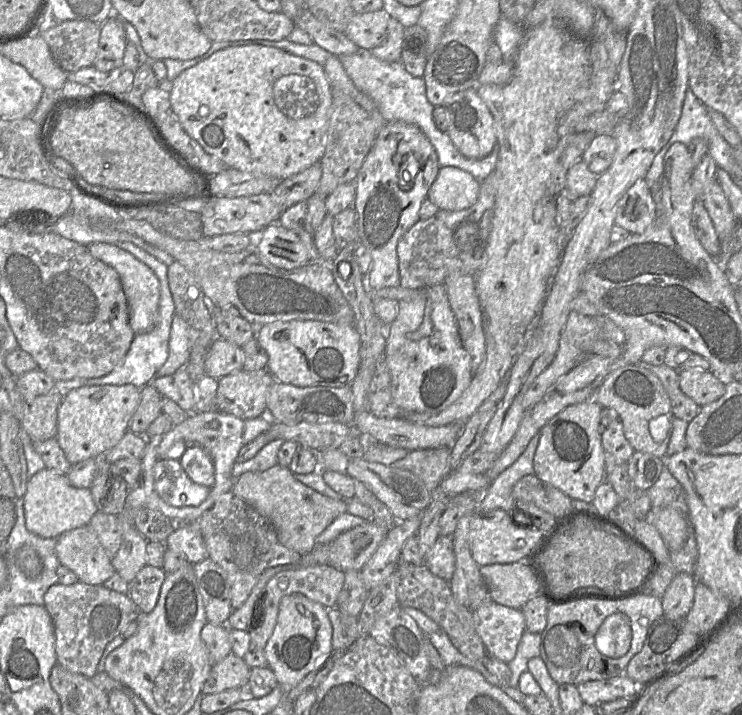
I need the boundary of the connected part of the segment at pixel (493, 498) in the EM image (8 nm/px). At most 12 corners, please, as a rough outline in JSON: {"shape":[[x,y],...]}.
{"shape":[[538,432],[519,458],[495,478],[479,499],[477,510],[515,507],[512,489],[534,475]]}

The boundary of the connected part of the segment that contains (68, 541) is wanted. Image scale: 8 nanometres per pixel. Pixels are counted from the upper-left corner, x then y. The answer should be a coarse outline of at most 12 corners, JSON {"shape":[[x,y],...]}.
{"shape":[[89,525],[61,534],[55,552],[78,582],[115,573]]}

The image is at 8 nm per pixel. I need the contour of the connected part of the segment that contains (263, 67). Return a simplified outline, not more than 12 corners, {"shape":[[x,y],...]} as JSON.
{"shape":[[234,46],[166,87],[229,168],[284,180],[325,152],[324,66]]}

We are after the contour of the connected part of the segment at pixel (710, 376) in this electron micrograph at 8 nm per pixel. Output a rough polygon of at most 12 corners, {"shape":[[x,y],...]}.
{"shape":[[711,370],[679,372],[680,389],[700,407],[726,384]]}

